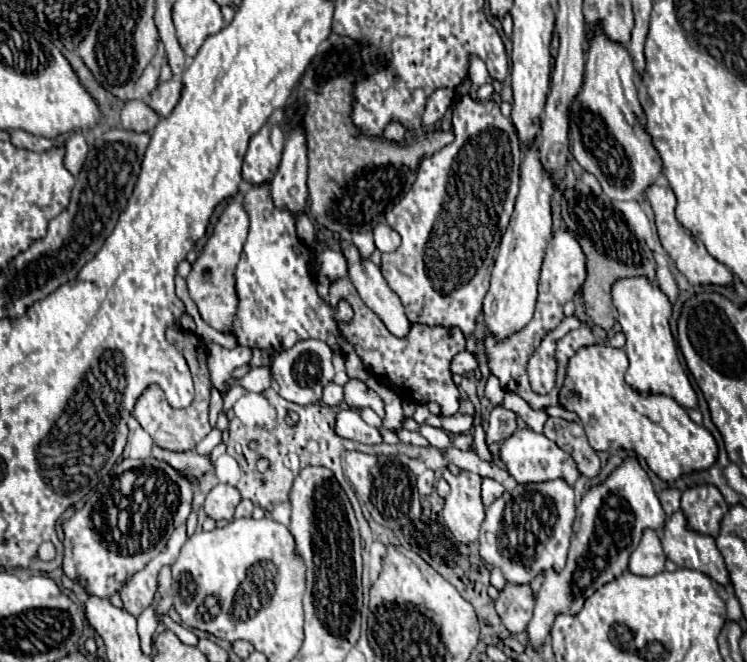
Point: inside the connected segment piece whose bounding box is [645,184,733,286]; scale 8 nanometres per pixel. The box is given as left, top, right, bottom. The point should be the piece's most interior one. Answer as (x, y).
(690, 257)

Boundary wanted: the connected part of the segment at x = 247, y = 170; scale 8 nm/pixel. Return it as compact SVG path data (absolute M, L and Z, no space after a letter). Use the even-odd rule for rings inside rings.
M265 124L249 142L249 150L243 160L243 180L249 184L271 182L281 162L285 144L285 132L277 124Z

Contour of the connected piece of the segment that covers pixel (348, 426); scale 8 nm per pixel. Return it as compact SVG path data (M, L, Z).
M339 408L335 414L335 434L361 444L379 444L381 434L377 428L365 424L355 408Z

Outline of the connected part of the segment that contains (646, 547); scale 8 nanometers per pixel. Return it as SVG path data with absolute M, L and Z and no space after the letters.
M651 528L643 530L641 542L629 558L629 570L633 570L633 574L659 574L665 568L663 564L665 554L661 548L659 534Z

